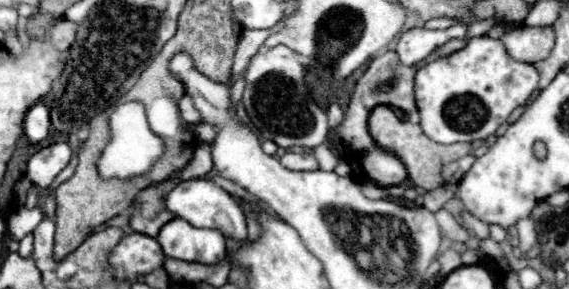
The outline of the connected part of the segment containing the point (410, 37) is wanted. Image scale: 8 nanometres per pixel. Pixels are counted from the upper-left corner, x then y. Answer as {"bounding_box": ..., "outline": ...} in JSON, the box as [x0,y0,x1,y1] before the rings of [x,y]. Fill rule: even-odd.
{"bounding_box":[397,23,467,65],"outline":[[[457,23],[457,25],[443,29],[443,31],[415,27],[415,29],[409,29],[401,35],[401,39],[397,43],[397,55],[403,65],[415,65],[415,63],[423,61],[433,49],[447,43],[449,39],[455,39],[455,37],[463,39],[465,33],[467,33],[465,23]]]}

